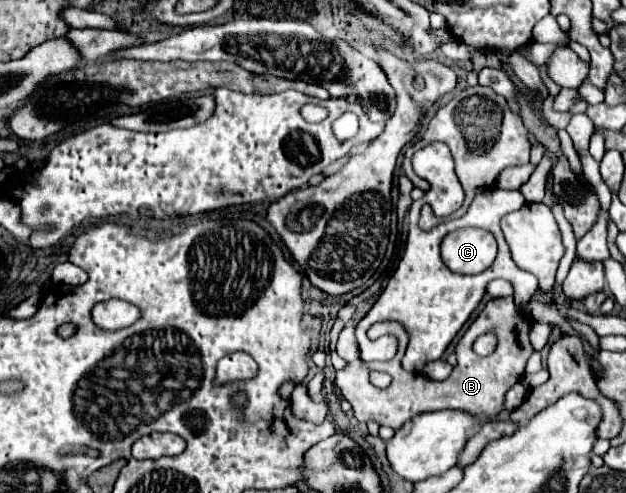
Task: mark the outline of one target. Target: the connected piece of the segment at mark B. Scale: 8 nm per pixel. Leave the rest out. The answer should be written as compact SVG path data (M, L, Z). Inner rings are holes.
M493 298L485 304L483 312L475 318L475 322L469 326L469 330L463 334L463 338L457 342L457 360L459 364L453 368L453 374L447 380L429 380L423 374L411 374L405 372L399 364L399 352L391 362L363 362L359 358L359 346L355 342L355 326L347 324L339 336L337 342L337 354L343 356L349 362L349 370L341 370L337 372L335 384L337 388L343 392L343 396L351 402L355 418L359 422L369 422L369 420L377 420L381 426L391 426L395 430L399 430L409 418L423 414L423 412L435 412L435 410L445 410L445 408L453 408L453 410L465 410L469 414L473 414L475 418L483 418L483 416L497 416L503 408L503 396L505 392L523 376L525 372L525 364L529 360L529 356L533 354L533 346L529 342L529 338L519 336L517 332L517 322L529 322L529 318L521 312L521 308L515 306L513 298ZM485 330L495 330L499 344L497 350L487 356L481 358L473 352L473 342L477 336L485 334ZM371 370L381 370L391 374L391 384L383 390L375 388L369 382L369 372Z

